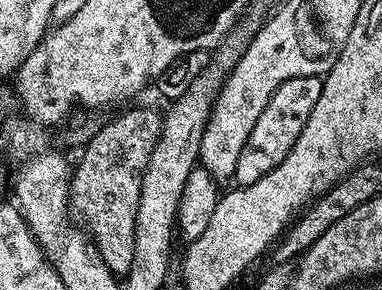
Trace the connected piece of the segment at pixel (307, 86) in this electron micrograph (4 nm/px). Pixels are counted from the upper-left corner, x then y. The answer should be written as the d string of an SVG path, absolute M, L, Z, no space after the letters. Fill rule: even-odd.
M295 76L295 80L287 80L279 84L275 96L263 108L263 116L255 120L255 128L251 128L251 136L247 136L247 144L243 144L243 152L239 156L239 164L235 164L233 178L237 186L250 186L255 180L263 180L263 176L281 164L284 158L295 147L296 140L303 132L307 118L315 108L315 100L319 100L321 78L315 76Z

